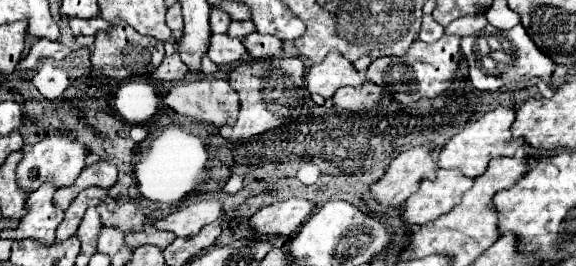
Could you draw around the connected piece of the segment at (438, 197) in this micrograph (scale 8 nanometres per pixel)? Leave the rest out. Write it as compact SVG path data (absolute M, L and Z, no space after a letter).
M438 170L436 172L436 178L434 180L422 180L420 182L420 190L410 198L406 200L406 204L402 206L402 220L404 224L426 224L426 222L432 222L436 220L440 214L446 214L450 212L464 196L466 190L470 190L474 180L470 178L462 178L462 174L458 174L458 170Z

